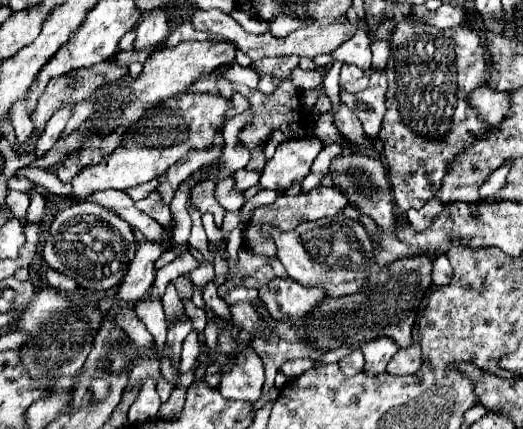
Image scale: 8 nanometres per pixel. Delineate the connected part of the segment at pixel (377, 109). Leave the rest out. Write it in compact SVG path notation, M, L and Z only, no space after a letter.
M384 70L372 72L370 86L364 92L340 92L340 100L350 106L362 122L366 134L376 136L384 118L384 94L386 94L386 76Z

